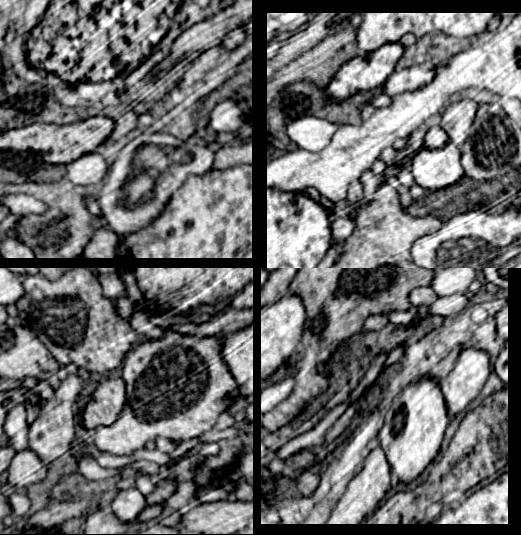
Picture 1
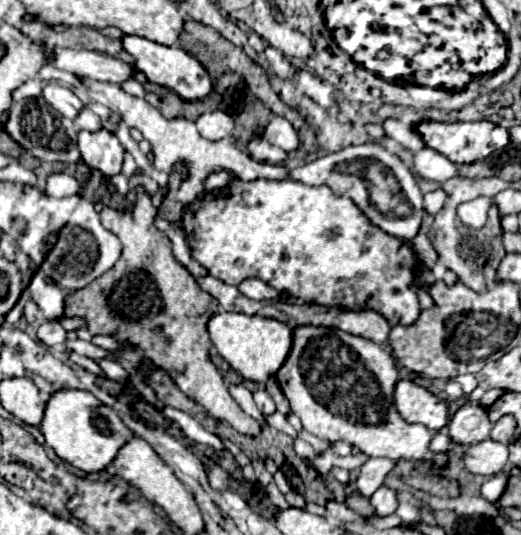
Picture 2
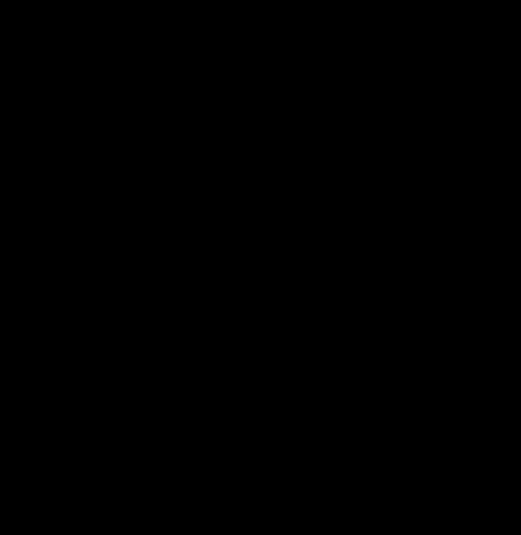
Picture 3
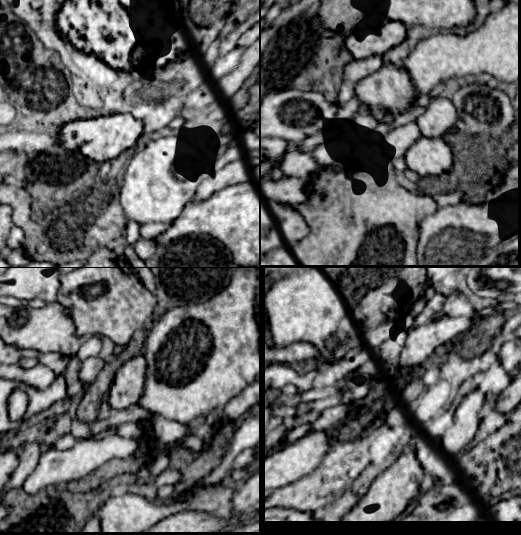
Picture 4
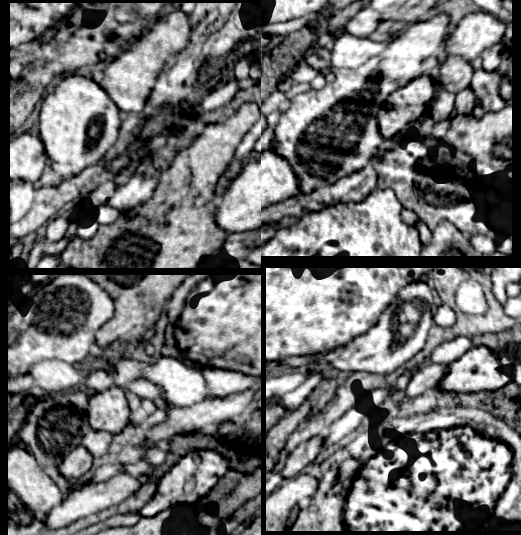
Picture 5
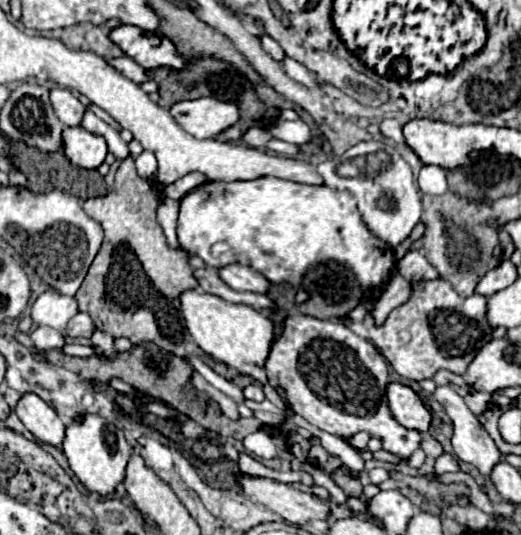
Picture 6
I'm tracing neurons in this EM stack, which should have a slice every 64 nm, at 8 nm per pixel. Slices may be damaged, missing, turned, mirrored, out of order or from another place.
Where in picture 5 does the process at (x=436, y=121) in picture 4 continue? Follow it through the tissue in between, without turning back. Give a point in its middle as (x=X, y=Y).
(x=77, y=462)

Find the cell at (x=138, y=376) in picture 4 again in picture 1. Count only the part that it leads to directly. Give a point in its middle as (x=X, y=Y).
(x=104, y=408)

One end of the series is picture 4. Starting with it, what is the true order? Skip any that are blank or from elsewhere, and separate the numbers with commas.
4, 6, 1, 2, 5

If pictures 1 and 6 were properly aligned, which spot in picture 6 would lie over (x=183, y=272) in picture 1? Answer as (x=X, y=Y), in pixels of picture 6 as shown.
(x=336, y=266)

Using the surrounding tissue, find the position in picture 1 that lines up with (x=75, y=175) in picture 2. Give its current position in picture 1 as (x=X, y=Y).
(x=465, y=195)

